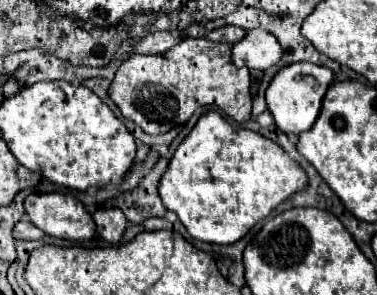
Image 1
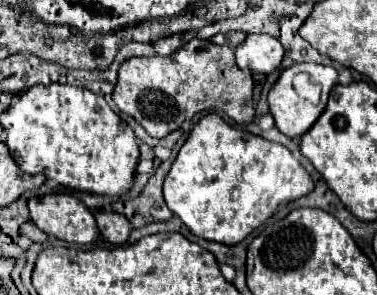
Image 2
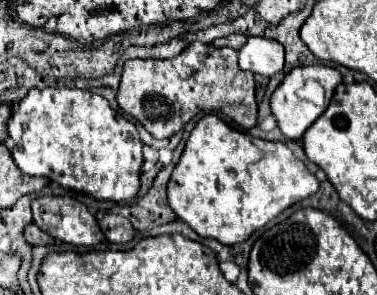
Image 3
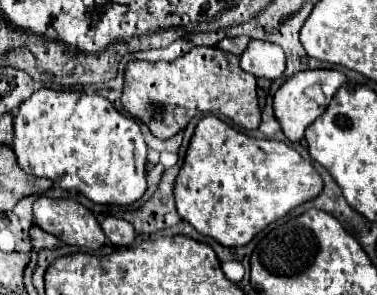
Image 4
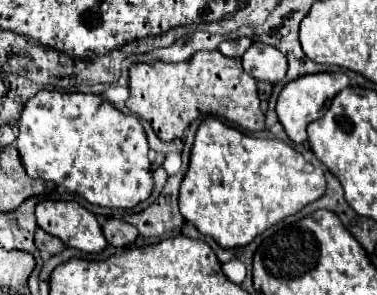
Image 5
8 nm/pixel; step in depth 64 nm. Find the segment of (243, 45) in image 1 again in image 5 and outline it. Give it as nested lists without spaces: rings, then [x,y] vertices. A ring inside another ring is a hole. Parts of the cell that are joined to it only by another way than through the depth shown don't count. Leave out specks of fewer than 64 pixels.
[[[254,42],[242,56],[242,66],[260,82],[276,84],[286,76],[286,56],[268,44]]]

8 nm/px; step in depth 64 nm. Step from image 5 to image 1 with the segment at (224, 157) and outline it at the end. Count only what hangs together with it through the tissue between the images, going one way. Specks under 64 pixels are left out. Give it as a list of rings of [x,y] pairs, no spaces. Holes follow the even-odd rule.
[[[216,110],[200,116],[192,132],[182,140],[174,158],[170,160],[168,172],[160,180],[160,198],[164,206],[178,214],[188,234],[196,240],[212,244],[238,242],[254,224],[266,218],[280,202],[308,186],[306,172],[272,140],[258,132],[234,128]]]

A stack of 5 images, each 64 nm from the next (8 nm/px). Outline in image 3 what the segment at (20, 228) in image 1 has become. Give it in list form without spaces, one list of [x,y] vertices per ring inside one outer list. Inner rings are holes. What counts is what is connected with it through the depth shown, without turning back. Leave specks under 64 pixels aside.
[[[30,224],[28,228],[26,228],[26,242],[28,244],[32,244],[32,246],[38,246],[38,244],[44,244],[44,246],[50,246],[52,242],[54,242],[54,238],[52,236],[48,236],[46,232],[42,232],[36,224]]]

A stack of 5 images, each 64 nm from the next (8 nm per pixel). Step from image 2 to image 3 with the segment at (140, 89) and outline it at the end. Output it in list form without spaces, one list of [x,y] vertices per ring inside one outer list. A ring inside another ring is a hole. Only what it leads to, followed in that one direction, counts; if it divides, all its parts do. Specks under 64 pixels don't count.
[[[202,42],[190,44],[170,60],[126,60],[116,100],[158,140],[180,132],[198,112],[222,112],[246,130],[258,120],[254,74],[240,70],[236,50]]]

